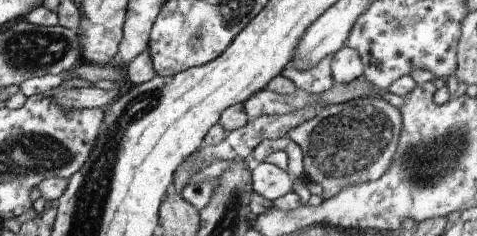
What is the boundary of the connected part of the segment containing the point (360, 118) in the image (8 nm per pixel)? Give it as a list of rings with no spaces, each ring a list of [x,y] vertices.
[[[366,97],[342,103],[342,105],[328,105],[309,121],[294,127],[286,133],[293,143],[296,143],[303,153],[303,178],[322,187],[323,199],[336,197],[344,187],[352,187],[358,183],[378,181],[390,167],[394,153],[398,151],[402,131],[402,115],[399,109],[390,105],[382,97]]]

